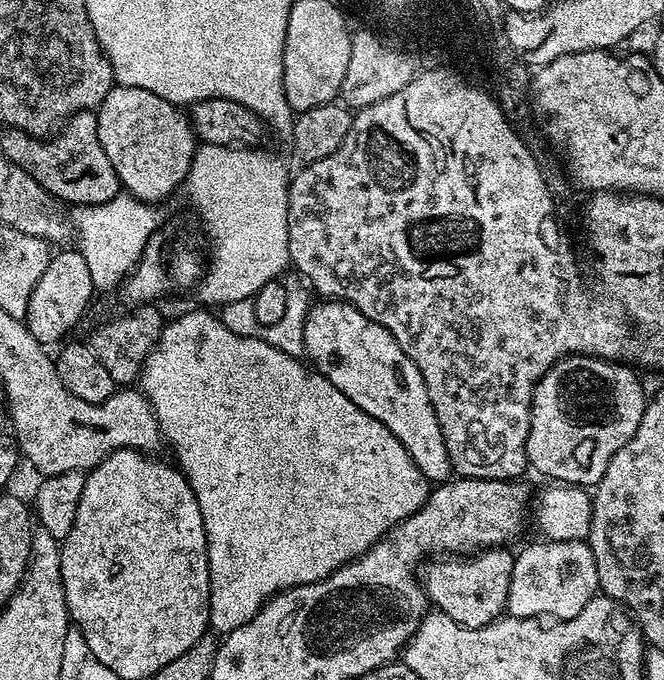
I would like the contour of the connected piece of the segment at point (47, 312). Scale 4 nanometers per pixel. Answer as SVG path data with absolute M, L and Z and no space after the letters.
M78 250L71 251L60 252L57 256L55 253L49 259L46 270L42 270L42 278L38 278L38 286L34 286L34 294L30 294L26 323L41 346L49 346L55 340L63 341L63 336L83 318L94 295L86 258L82 258Z

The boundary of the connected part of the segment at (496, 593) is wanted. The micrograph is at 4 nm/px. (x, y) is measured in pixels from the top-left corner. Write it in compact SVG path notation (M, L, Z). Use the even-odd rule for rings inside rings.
M507 547L486 548L455 558L436 558L422 572L422 587L431 607L454 618L464 628L481 628L501 619L507 609L507 594L516 557Z

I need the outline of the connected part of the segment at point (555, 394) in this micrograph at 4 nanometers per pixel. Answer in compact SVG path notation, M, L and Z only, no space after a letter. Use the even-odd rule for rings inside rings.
M565 356L553 364L550 371L536 384L532 392L532 417L530 434L526 442L526 454L531 471L549 476L549 481L569 486L595 486L610 458L634 438L638 422L642 422L646 395L640 380L636 377L637 369L627 364L610 360L599 360L597 356Z

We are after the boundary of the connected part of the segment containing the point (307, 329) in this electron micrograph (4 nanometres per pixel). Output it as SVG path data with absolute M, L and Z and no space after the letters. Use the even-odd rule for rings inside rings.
M331 298L316 303L309 307L304 327L304 351L310 364L312 359L311 367L338 386L354 406L370 414L370 418L378 418L404 444L425 480L433 485L444 483L454 469L418 366L386 326L366 318L354 305Z

